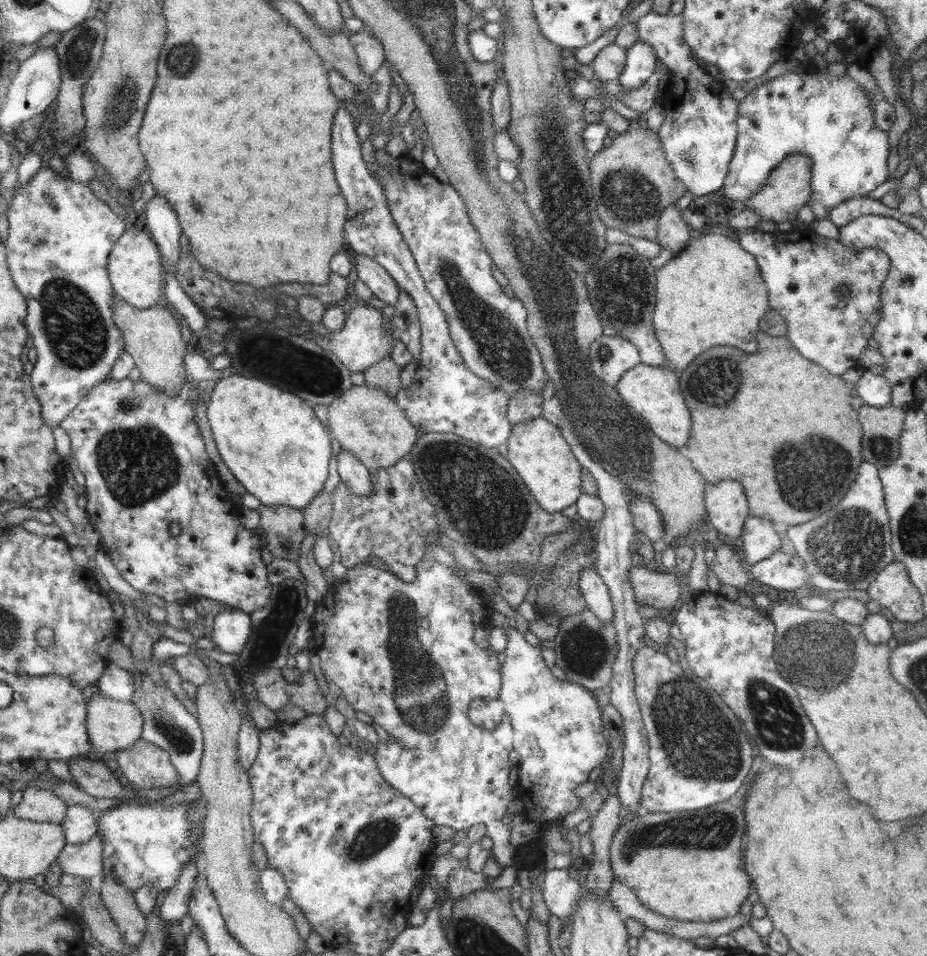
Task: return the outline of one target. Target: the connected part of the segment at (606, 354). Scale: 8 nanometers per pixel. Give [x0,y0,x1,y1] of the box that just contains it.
[590,336,641,385]

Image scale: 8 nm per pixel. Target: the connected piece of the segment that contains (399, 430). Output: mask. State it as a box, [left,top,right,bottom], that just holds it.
[328,385,420,471]

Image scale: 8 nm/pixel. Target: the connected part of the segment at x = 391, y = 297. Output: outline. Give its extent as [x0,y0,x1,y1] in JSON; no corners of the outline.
[354,253,400,306]

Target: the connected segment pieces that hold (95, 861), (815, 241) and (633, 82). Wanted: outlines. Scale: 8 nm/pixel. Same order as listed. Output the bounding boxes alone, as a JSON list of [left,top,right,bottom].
[[57,832,103,880],[738,228,891,377],[618,40,658,89]]

